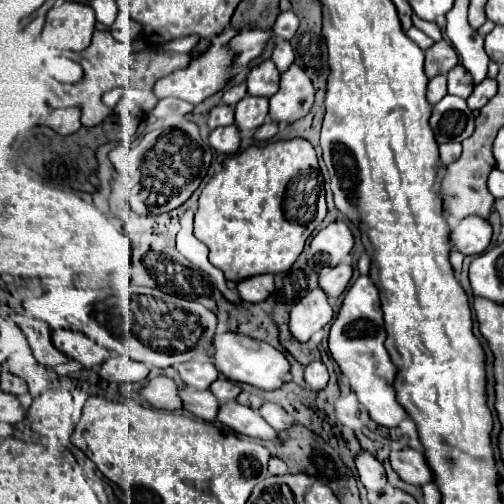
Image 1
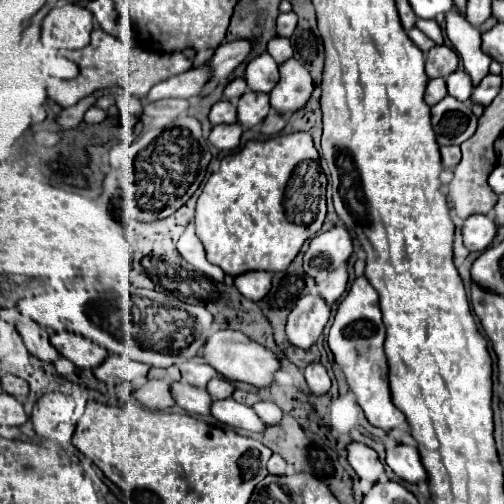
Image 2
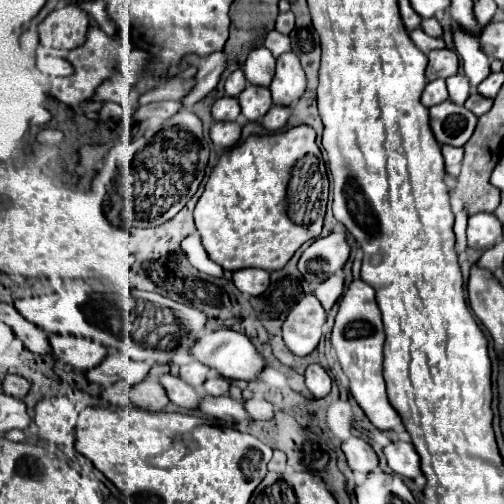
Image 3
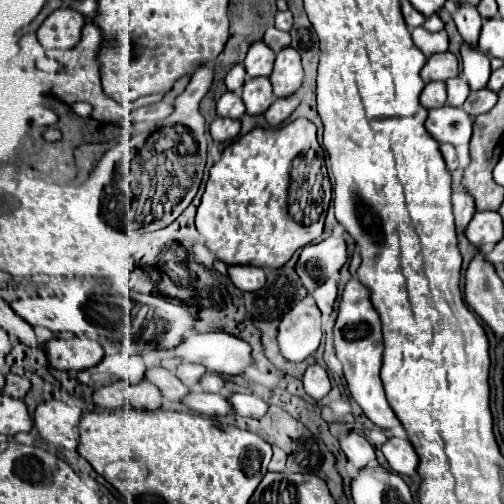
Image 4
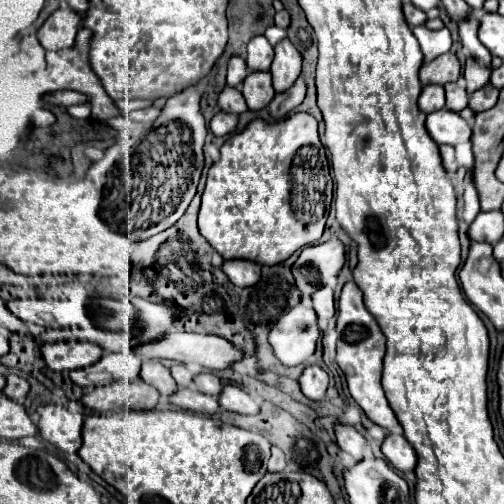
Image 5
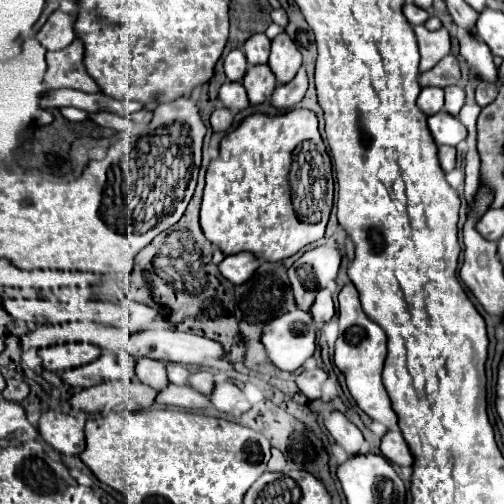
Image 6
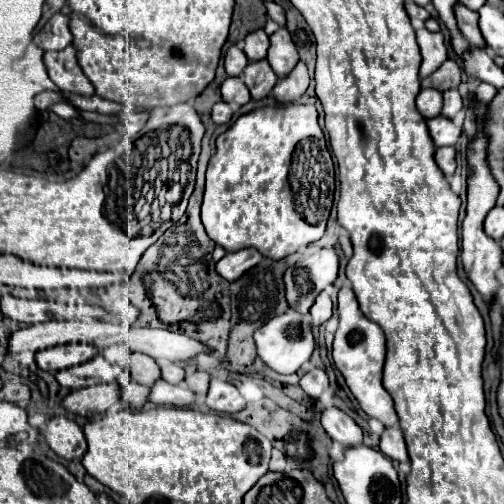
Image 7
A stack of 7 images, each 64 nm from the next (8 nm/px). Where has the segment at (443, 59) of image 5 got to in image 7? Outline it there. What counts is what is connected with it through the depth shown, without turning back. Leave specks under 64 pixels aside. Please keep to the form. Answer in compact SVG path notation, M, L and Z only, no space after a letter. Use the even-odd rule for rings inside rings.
M446 60L436 72L432 72L432 76L422 78L422 88L438 88L438 90L448 90L448 88L458 88L462 80L462 70L454 60Z

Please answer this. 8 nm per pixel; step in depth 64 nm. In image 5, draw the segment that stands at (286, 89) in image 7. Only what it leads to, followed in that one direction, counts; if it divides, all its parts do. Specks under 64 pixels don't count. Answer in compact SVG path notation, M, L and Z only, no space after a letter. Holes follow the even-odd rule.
M300 78L288 92L274 96L274 100L268 106L270 116L274 120L282 120L286 114L290 114L304 100L304 94L306 94L306 84L304 84L304 78Z

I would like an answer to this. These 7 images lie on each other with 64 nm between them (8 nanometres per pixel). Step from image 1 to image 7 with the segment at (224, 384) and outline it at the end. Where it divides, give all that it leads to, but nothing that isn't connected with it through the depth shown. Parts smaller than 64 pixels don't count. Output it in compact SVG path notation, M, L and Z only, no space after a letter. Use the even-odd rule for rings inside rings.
M196 370L192 374L186 374L186 386L196 392L196 394L206 394L208 386L210 386L210 374Z

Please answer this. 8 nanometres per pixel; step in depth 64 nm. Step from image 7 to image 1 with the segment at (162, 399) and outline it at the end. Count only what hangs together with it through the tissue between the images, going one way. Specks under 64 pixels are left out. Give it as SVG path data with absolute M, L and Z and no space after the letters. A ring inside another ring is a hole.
M228 402L222 404L220 412L218 412L218 420L222 424L226 424L228 428L250 436L250 438L258 438L258 440L274 440L278 438L278 432L252 408L242 406L238 402Z

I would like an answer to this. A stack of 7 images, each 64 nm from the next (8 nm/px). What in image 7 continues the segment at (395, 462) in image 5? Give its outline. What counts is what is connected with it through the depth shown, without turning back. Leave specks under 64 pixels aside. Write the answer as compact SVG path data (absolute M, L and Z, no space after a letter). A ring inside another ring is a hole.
M386 428L382 438L380 438L380 450L386 454L390 460L396 462L408 462L408 452L406 452L406 442L402 436L400 428Z

